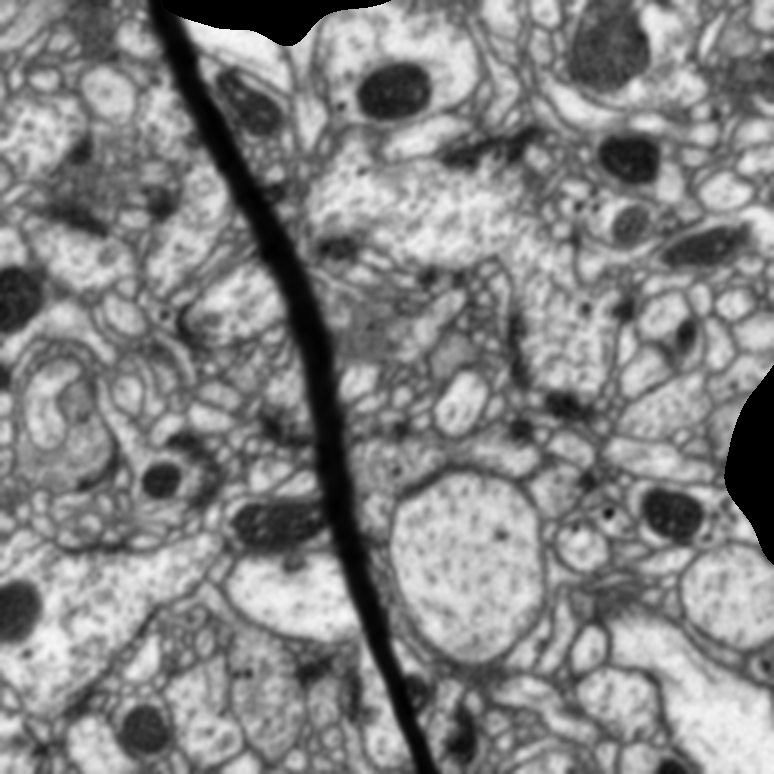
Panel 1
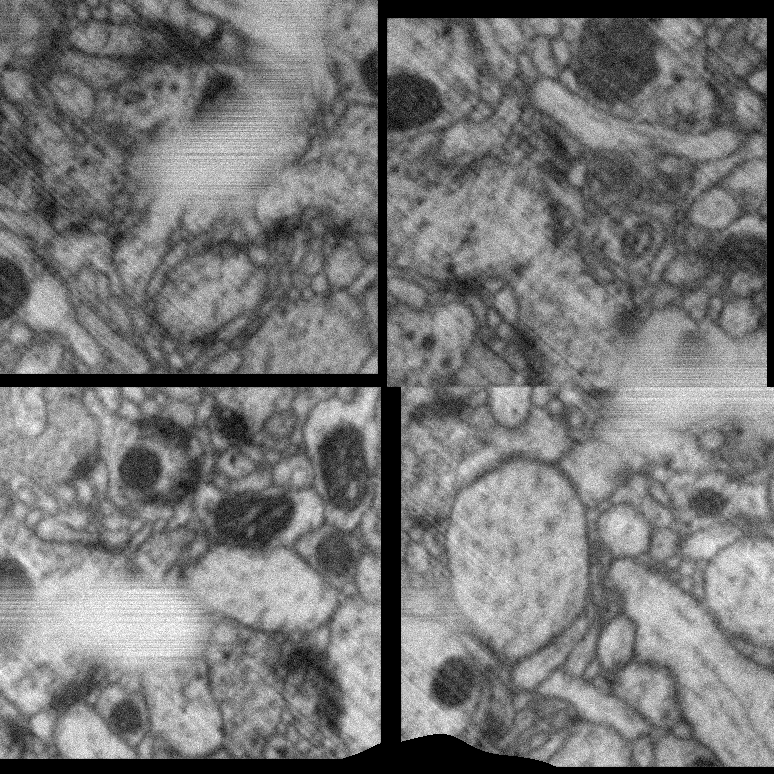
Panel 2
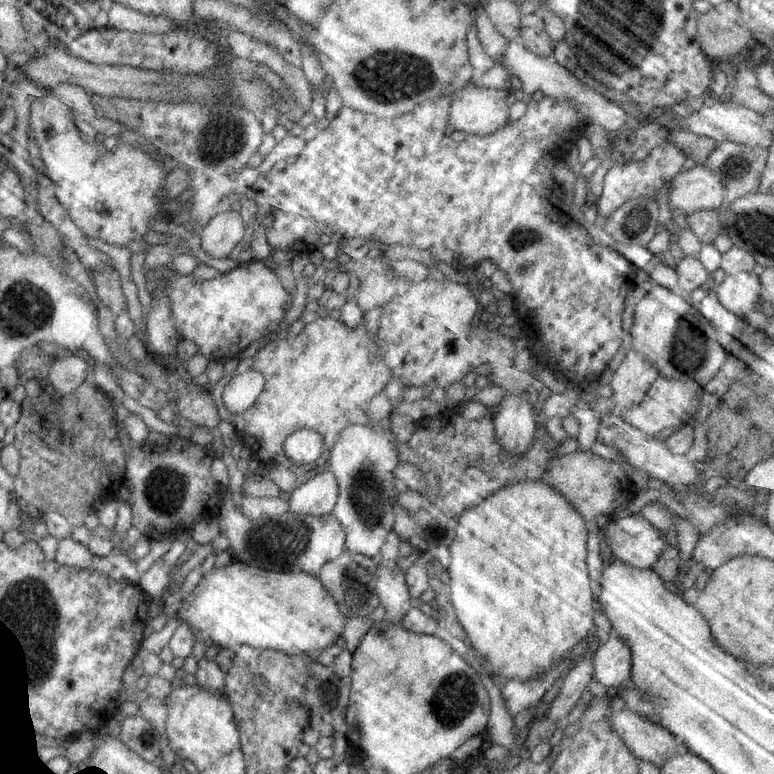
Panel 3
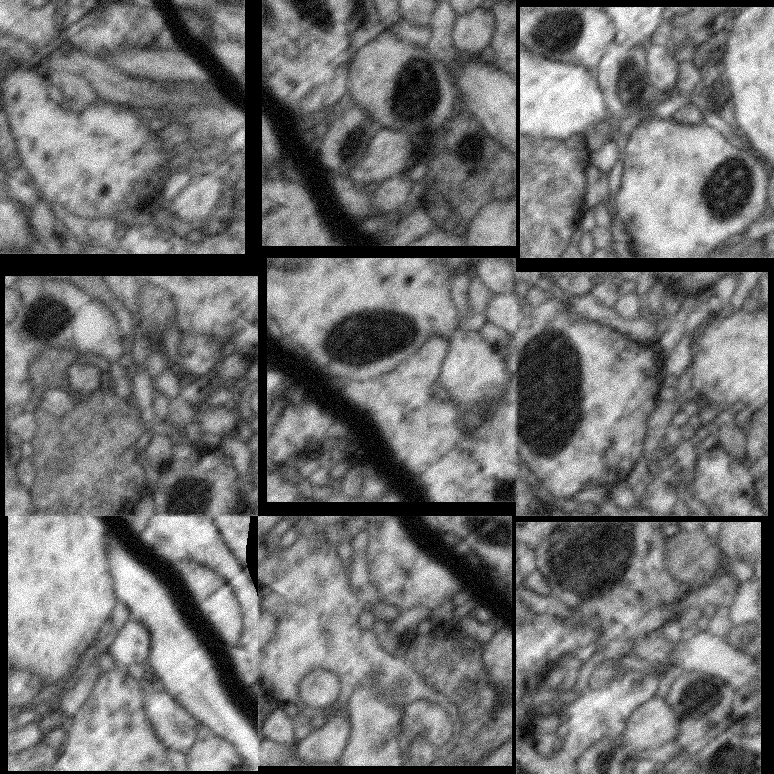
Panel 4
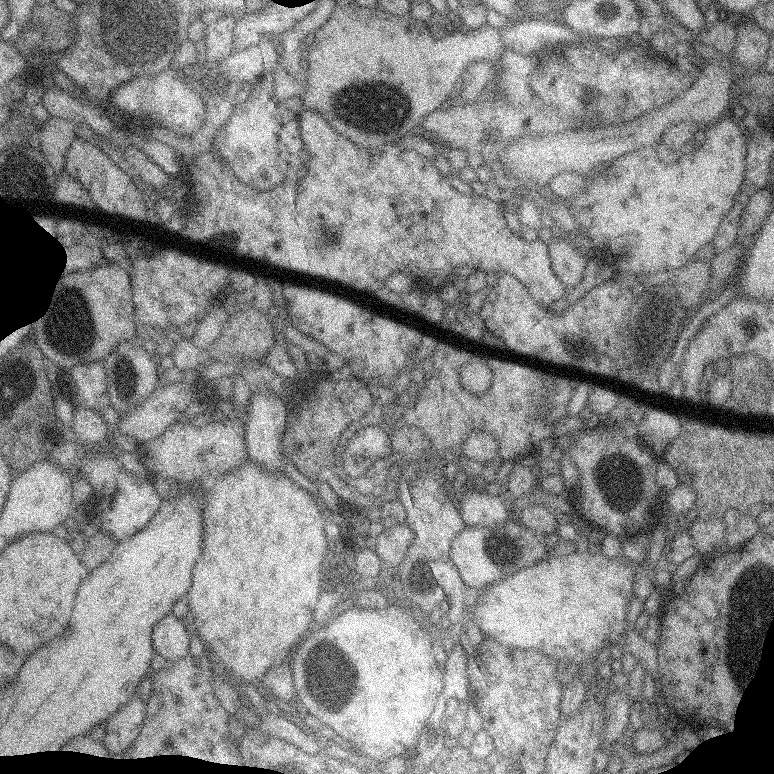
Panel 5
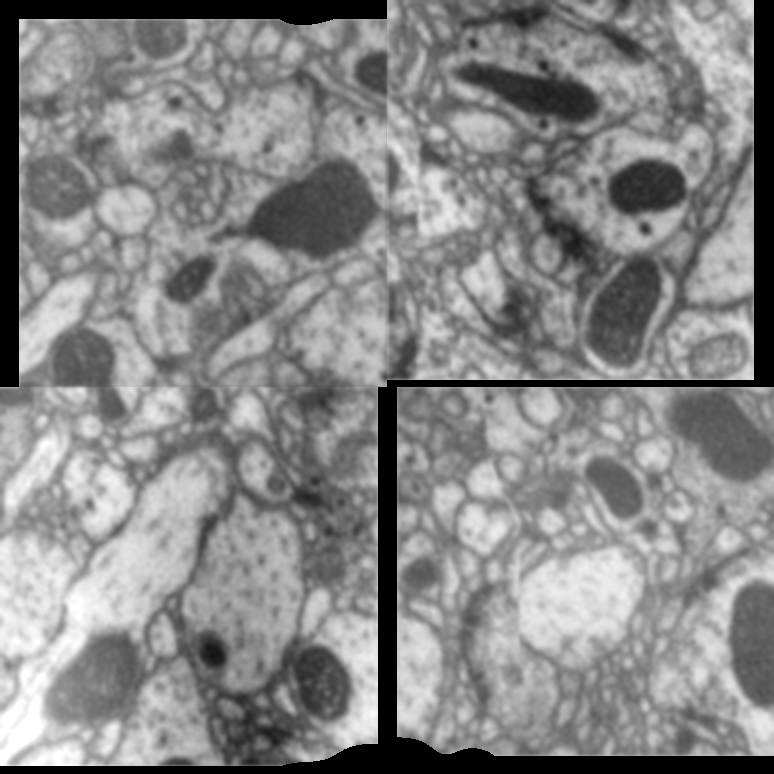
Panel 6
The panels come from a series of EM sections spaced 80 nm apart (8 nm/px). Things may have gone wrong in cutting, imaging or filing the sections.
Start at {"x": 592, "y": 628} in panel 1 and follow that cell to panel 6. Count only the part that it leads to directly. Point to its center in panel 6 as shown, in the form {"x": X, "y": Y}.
{"x": 164, "y": 637}

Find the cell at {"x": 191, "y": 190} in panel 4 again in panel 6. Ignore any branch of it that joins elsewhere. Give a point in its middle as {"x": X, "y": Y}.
{"x": 546, "y": 252}

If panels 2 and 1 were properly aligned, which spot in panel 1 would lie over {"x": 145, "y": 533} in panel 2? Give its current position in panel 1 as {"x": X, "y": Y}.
{"x": 171, "y": 543}

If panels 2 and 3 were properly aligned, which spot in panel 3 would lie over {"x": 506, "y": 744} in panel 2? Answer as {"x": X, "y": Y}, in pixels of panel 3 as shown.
{"x": 506, "y": 758}

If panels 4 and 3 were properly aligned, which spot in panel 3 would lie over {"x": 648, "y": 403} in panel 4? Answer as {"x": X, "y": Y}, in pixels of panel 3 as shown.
{"x": 130, "y": 649}

